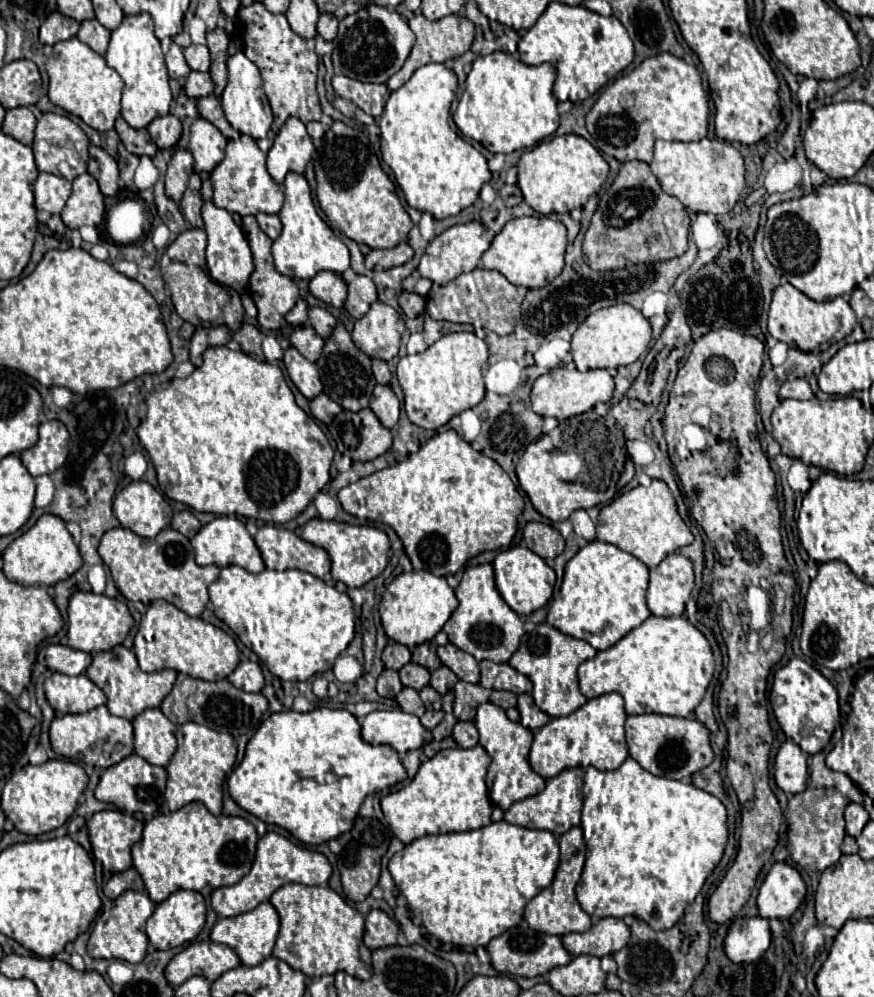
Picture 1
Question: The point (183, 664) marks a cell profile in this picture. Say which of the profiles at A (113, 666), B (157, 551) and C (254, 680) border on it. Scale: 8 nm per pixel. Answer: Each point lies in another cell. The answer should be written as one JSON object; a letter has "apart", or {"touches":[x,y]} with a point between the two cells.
{"A":{"touches":[147,671]},"B":{"touches":[175,606]},"C":{"touches":[234,668]}}

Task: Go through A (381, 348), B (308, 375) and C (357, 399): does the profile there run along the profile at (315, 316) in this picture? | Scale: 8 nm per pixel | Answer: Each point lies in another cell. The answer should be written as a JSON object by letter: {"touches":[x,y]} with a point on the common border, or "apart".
{"A":"apart","B":"apart","C":{"touches":[332,331]}}

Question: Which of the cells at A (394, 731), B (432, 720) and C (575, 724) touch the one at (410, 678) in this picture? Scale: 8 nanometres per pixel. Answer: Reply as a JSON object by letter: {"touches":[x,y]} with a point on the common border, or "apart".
{"A":"apart","B":"apart","C":"apart"}

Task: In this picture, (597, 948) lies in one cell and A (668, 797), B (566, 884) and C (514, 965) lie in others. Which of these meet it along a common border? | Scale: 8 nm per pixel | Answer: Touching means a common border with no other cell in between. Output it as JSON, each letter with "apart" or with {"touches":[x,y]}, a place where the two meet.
{"A":{"touches":[608,916]},"B":{"touches":[579,931]},"C":{"touches":[564,947]}}

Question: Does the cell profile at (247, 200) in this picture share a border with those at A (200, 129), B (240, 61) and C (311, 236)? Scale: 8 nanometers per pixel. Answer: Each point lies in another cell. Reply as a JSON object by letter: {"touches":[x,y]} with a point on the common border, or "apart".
{"A":{"touches":[222,158]},"B":{"touches":[250,136]},"C":{"touches":[283,198]}}

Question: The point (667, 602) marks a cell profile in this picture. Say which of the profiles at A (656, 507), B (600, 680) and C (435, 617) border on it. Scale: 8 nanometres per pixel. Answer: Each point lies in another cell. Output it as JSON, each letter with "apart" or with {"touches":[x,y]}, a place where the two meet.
{"A":{"touches":[663,559]},"B":{"touches":[667,616]},"C":"apart"}

